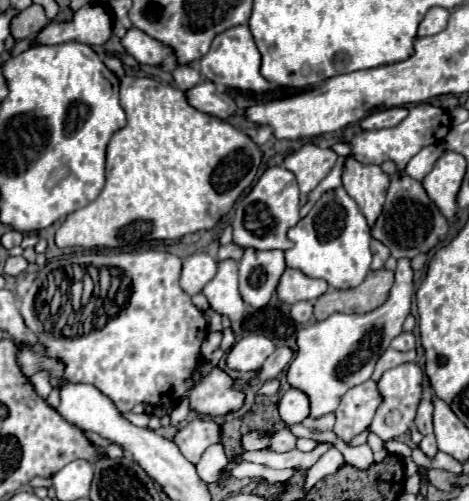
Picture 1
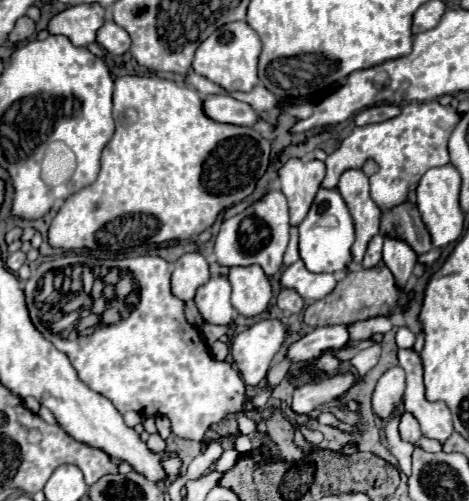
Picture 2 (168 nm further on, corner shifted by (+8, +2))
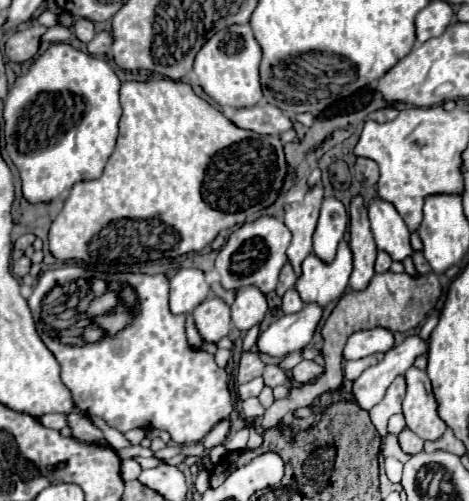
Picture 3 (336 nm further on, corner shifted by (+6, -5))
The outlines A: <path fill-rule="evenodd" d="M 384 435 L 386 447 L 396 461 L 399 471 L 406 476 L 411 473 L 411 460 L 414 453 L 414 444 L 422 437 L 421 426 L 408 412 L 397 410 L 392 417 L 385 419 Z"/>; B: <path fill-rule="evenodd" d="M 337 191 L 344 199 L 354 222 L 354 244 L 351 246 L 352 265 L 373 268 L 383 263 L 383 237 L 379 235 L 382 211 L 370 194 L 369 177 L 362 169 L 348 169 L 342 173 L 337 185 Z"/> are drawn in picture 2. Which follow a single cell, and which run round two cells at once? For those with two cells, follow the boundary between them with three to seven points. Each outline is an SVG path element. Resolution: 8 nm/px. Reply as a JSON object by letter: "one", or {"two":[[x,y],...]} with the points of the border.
{"A":{"two":[[403,411],[398,425],[399,436],[413,445]]},"B":{"two":[[378,235],[367,244],[360,266]]}}

